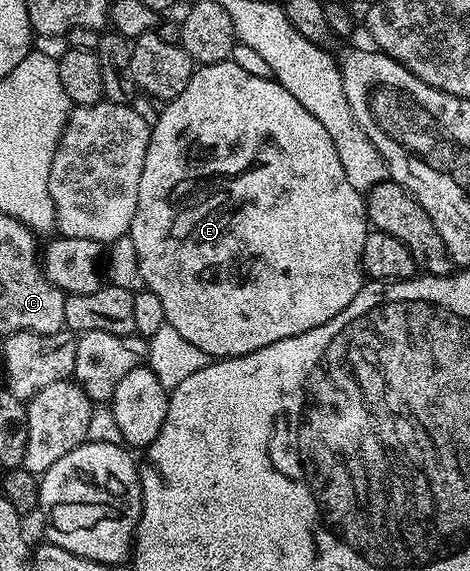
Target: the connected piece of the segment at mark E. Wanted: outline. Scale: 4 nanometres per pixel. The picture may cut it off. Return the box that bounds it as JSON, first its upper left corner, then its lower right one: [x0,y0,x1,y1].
[130,58,370,358]

